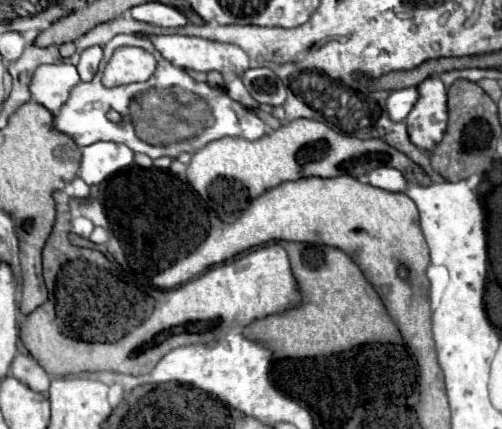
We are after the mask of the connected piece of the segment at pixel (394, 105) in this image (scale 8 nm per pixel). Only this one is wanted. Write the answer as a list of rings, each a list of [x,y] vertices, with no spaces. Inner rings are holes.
[[[409,87],[409,89],[397,89],[391,91],[389,99],[387,99],[387,111],[391,115],[391,119],[395,121],[403,121],[409,111],[413,109],[413,105],[419,101],[419,91],[417,87]]]

